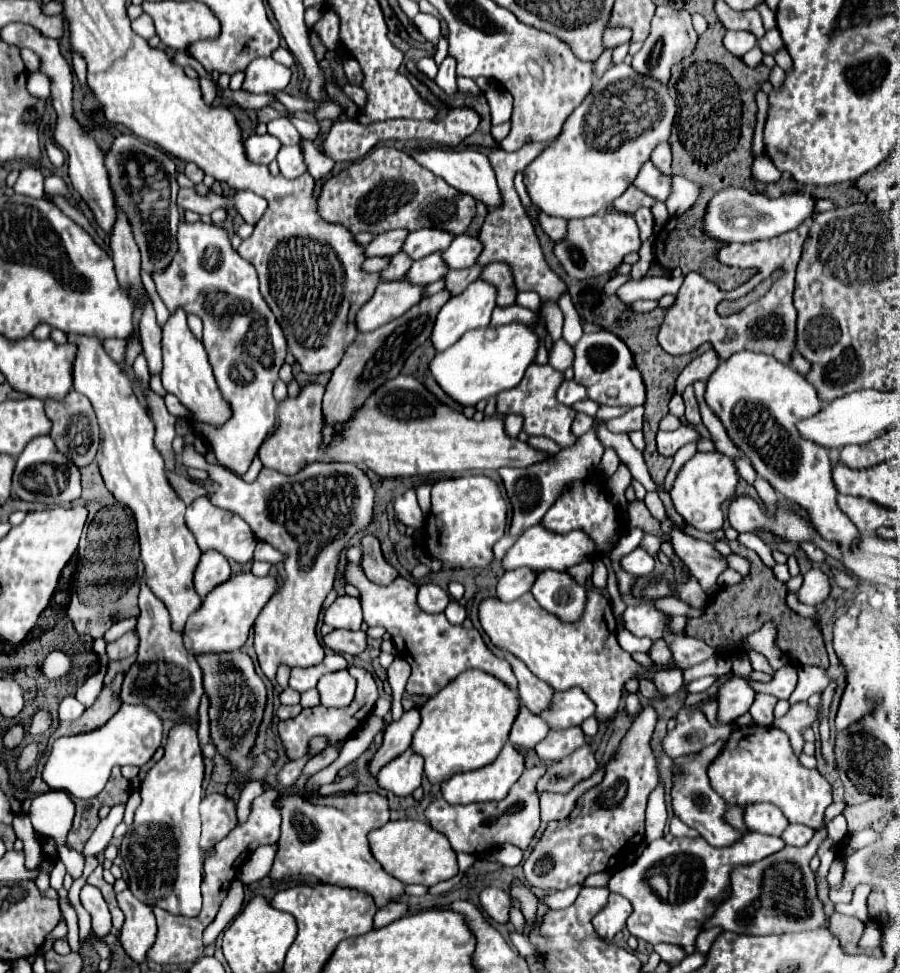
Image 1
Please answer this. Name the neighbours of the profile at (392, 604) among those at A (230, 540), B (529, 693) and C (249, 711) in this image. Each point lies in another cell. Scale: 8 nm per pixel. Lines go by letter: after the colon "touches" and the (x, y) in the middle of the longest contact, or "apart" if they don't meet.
A: apart
B: touches (513, 673)
C: apart

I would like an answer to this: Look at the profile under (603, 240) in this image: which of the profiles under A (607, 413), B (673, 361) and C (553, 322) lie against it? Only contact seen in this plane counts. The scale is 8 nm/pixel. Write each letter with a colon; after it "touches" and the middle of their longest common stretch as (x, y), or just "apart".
A: apart
B: touches (568, 274)
C: apart

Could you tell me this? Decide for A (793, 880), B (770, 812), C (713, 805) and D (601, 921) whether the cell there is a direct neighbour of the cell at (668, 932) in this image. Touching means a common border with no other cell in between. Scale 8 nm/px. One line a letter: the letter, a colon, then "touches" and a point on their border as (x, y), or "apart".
A: touches (749, 863)
B: touches (763, 833)
C: touches (720, 847)
D: touches (629, 902)

